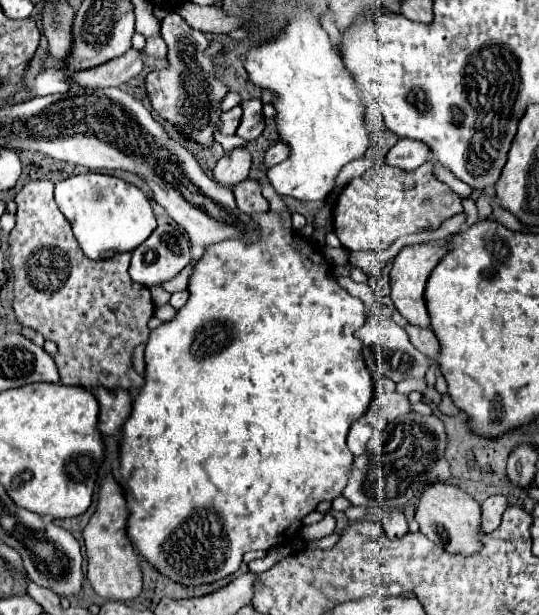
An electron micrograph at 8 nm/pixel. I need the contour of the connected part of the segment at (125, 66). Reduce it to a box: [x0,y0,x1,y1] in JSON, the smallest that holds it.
[72,49,142,87]

